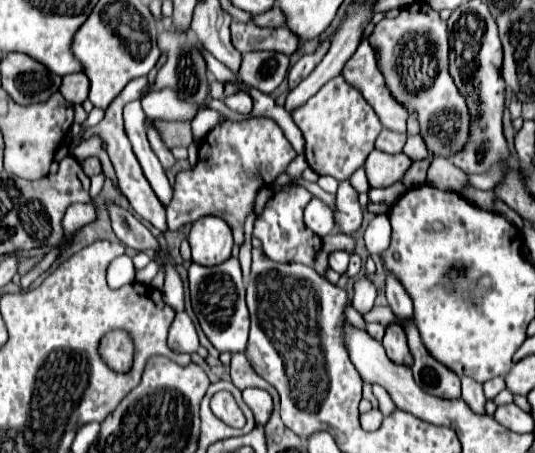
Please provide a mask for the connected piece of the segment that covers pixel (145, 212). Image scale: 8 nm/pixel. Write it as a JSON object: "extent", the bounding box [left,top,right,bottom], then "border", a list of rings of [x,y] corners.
{"extent":[83,77,167,231],"border":[[[137,77],[137,79],[129,81],[129,85],[119,93],[119,97],[109,105],[109,109],[107,109],[103,121],[101,121],[99,125],[87,129],[87,131],[83,133],[83,139],[87,139],[89,135],[99,135],[99,137],[103,139],[103,145],[105,145],[105,149],[109,151],[109,159],[111,159],[111,163],[115,165],[115,173],[117,173],[119,187],[121,187],[121,191],[125,193],[125,197],[129,199],[129,203],[131,203],[131,207],[135,209],[135,213],[137,213],[141,219],[147,219],[147,221],[149,221],[153,227],[157,227],[159,231],[167,231],[165,205],[157,199],[157,195],[153,193],[149,181],[145,179],[143,169],[141,169],[141,165],[139,165],[139,161],[137,161],[137,157],[135,157],[135,153],[133,153],[133,149],[131,149],[131,145],[129,145],[129,139],[125,137],[125,131],[123,131],[123,107],[125,107],[125,103],[139,99],[139,97],[141,97],[141,89],[143,89],[145,85],[147,85],[147,77]]]}

